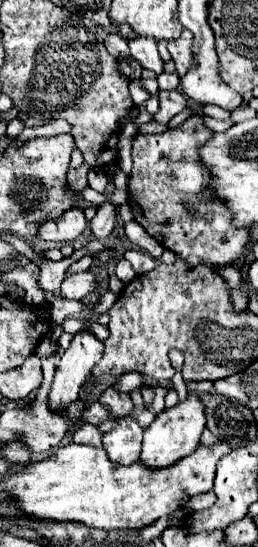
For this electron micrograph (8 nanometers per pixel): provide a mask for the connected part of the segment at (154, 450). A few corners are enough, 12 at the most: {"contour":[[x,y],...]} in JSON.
{"contour":[[189,392],[145,430],[141,460],[163,468],[197,448],[205,408]]}

